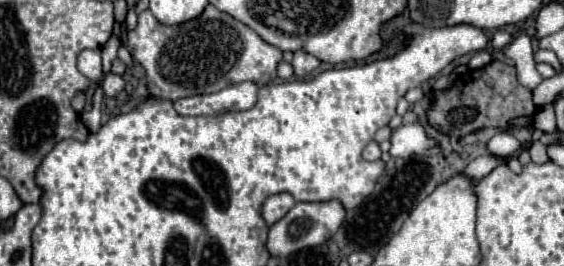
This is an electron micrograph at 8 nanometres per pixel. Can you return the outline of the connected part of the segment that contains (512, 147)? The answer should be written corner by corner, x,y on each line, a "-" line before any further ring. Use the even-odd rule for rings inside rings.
507,131
497,133
497,135
491,137
489,143
487,143
487,151
493,153
493,155
501,155
501,157
513,155
513,153
519,153
519,151
525,151
525,149
529,149
529,145
521,143
519,139
515,139
515,137
513,137
511,133
507,133

